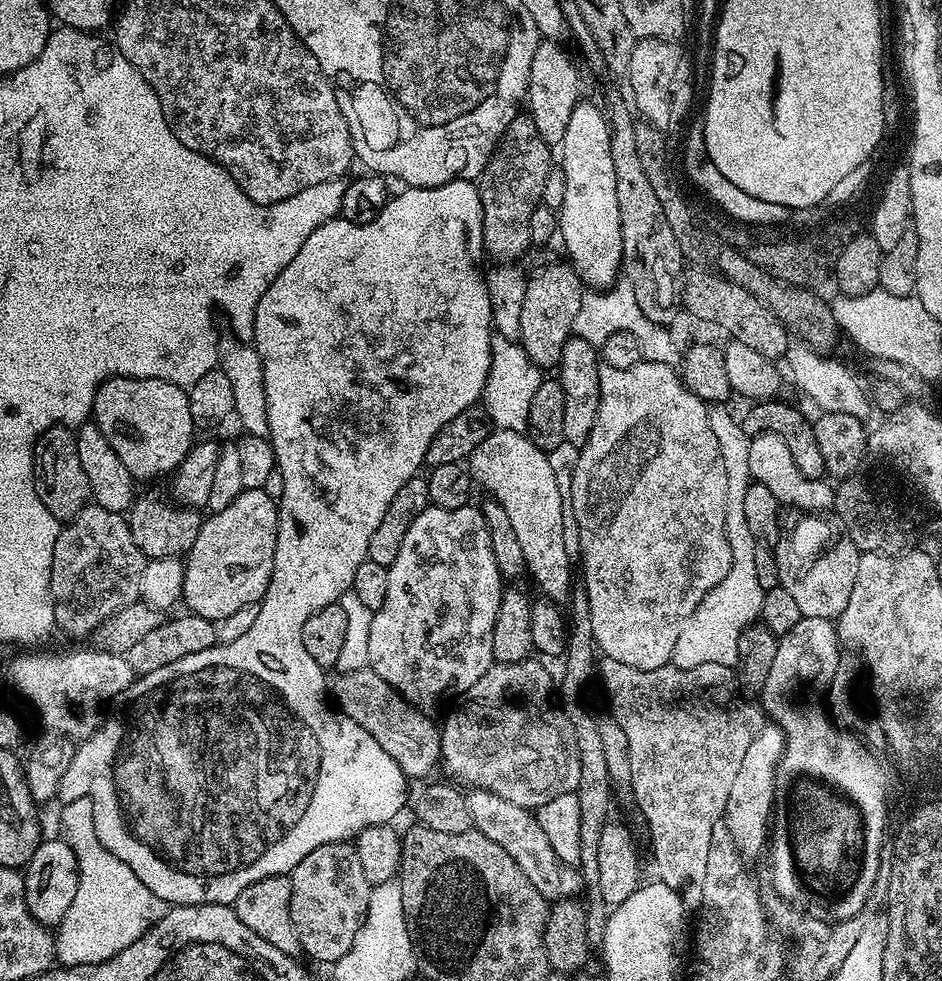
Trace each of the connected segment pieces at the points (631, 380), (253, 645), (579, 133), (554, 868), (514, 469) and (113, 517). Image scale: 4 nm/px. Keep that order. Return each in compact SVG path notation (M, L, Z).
M640 359L634 366L615 368L606 363L600 366L600 405L598 418L594 422L594 430L590 430L590 438L579 445L576 452L576 464L572 467L570 483L570 506L574 510L574 518L578 522L578 538L580 539L579 559L584 560L584 579L582 585L589 596L590 621L593 622L593 638L595 647L607 659L614 662L626 662L626 666L634 666L638 670L658 670L671 661L674 645L678 642L678 634L682 634L682 626L690 622L690 614L698 610L698 602L730 570L730 542L726 534L726 466L722 458L722 450L714 430L710 428L708 417L709 405L700 400L684 384L681 373L675 367L662 362Z
M452 180L442 186L434 186L433 188L405 187L403 191L398 193L397 196L395 193L389 199L388 203L384 205L384 209L378 214L378 218L374 218L374 222L355 224L349 220L337 218L328 220L322 226L318 226L318 230L314 230L310 234L310 238L306 238L306 242L302 242L302 250L298 250L296 257L270 283L269 288L262 294L262 298L256 307L256 316L252 320L250 335L253 336L251 339L258 350L262 370L264 371L266 402L268 403L267 439L272 441L272 449L276 455L276 467L284 479L284 489L278 501L280 525L276 535L274 570L264 599L258 605L258 618L254 618L254 626L250 626L250 630L246 630L246 634L242 634L242 638L237 638L235 642L229 644L218 642L210 650L198 650L198 654L186 654L186 658L178 658L178 662L170 662L170 666L162 666L162 670L154 670L145 676L136 676L123 694L122 703L124 703L124 708L116 708L109 716L107 713L103 717L102 723L96 731L81 743L84 745L73 756L70 756L64 769L63 779L67 783L68 780L72 783L73 789L71 791L76 794L85 792L92 800L94 831L98 834L98 842L102 842L102 846L106 846L106 850L110 850L110 854L114 854L114 858L122 858L122 862L126 862L126 866L130 866L130 870L134 870L134 874L138 874L138 878L142 878L142 882L146 882L146 886L150 886L150 890L154 890L154 894L158 894L158 898L162 898L165 905L168 906L177 904L235 905L238 894L242 894L242 890L246 890L246 886L250 886L267 876L289 875L294 870L294 866L298 866L298 862L302 862L302 858L306 858L306 854L310 854L310 850L318 850L318 846L326 846L327 844L351 841L358 833L366 830L372 824L386 824L395 821L395 816L403 810L404 799L408 796L409 781L406 779L404 771L398 766L398 762L394 762L394 758L390 758L390 754L386 754L386 750L382 750L382 746L378 746L378 742L374 742L374 738L370 738L370 734L362 726L358 726L358 722L354 722L350 717L345 716L339 708L330 703L329 697L326 695L330 684L326 679L325 669L321 668L318 662L314 662L314 658L310 658L310 653L306 651L306 646L302 646L302 626L306 626L306 618L310 618L310 614L314 614L326 606L337 603L340 595L351 589L358 566L362 566L362 562L368 559L368 547L374 530L378 530L378 526L382 526L382 518L386 518L386 510L390 510L390 502L394 502L394 494L398 494L398 490L402 490L402 486L406 486L406 482L410 482L410 478L417 475L425 467L424 459L430 442L434 442L437 434L458 414L462 414L468 408L473 407L485 395L488 386L494 329L492 327L492 311L490 310L486 276L483 271L479 272L476 269L480 264L480 256L482 260L482 253L484 252L480 189L470 180Z
M581 102L574 106L570 126L566 126L566 138L558 145L558 164L566 174L566 198L558 210L558 236L564 239L571 266L585 285L594 290L610 288L622 272L622 221L611 158L611 134L609 119L601 105L599 108Z
M473 788L467 793L468 809L472 819L472 827L480 832L490 842L498 842L514 862L534 882L534 890L542 894L548 901L567 900L579 897L585 887L584 880L577 869L569 864L564 864L550 846L550 838L542 834L542 830L536 825L536 817L529 809L518 806L514 802L506 802L498 798L498 794L486 792L481 788Z
M505 428L492 430L485 435L470 457L470 471L475 483L480 484L488 491L487 495L506 510L510 518L510 526L518 538L518 546L522 546L524 566L527 573L536 579L536 584L541 588L543 595L553 602L567 601L570 596L573 561L566 554L564 545L564 531L562 530L562 510L566 506L566 496L560 493L561 481L554 470L550 470L548 453L543 452L534 442L528 439L524 432L511 432Z
M95 502L89 503L79 515L61 527L58 542L54 544L52 599L56 606L55 627L64 632L99 629L115 612L137 603L140 600L140 575L145 563L146 557L134 542L129 521L119 512L106 510Z

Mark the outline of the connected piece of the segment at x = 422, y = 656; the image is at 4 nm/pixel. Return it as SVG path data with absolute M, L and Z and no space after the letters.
M429 506L422 510L422 514L414 518L410 530L406 530L398 558L388 567L386 602L372 613L368 667L415 708L433 710L439 704L451 705L492 668L492 631L505 587L505 577L500 575L494 558L492 535L479 507L446 510Z

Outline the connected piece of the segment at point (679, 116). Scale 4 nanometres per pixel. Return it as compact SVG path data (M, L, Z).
M657 36L637 39L630 54L626 79L632 87L631 103L637 113L640 111L645 116L641 116L645 121L661 130L683 122L692 104L692 60L680 42L659 40Z

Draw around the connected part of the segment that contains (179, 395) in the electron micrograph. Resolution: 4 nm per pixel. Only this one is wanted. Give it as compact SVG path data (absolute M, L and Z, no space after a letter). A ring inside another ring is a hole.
M114 376L97 390L91 415L102 434L106 434L106 442L114 446L114 454L122 458L126 470L130 470L137 481L143 482L155 476L167 477L184 463L194 443L192 435L198 429L188 398L189 393L185 389L165 380Z

